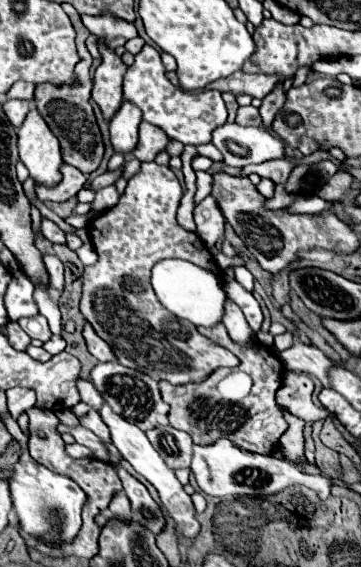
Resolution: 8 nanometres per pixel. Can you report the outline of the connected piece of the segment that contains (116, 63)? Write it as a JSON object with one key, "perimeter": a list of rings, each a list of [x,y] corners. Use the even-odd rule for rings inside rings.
{"perimeter":[[[100,39],[100,53],[102,53],[102,65],[94,73],[92,99],[102,109],[104,119],[110,121],[122,105],[122,79],[128,67],[112,49],[106,47],[102,39]]]}

